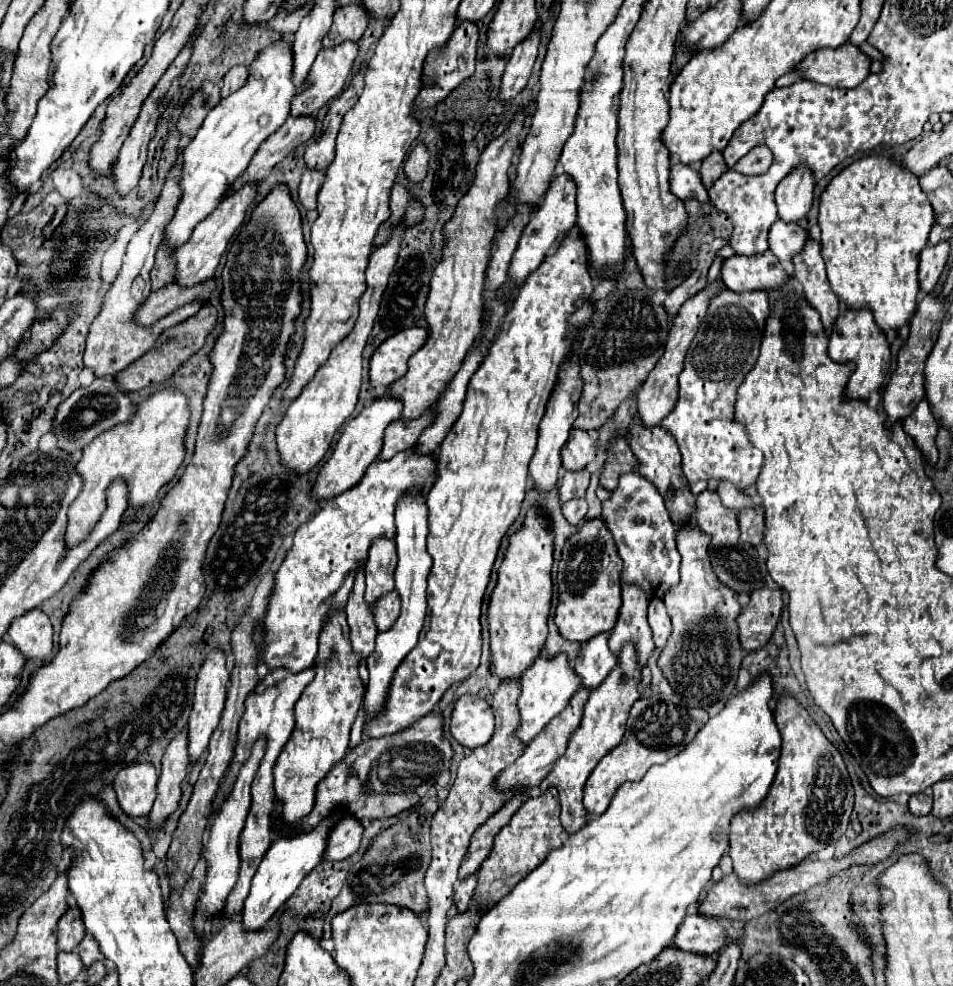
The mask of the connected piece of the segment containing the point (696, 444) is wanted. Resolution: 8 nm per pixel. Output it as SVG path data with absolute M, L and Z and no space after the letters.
M757 289L753 293L737 293L727 299L719 295L719 299L713 297L709 301L705 319L701 321L699 331L685 355L685 367L679 373L679 401L675 409L661 421L661 425L671 431L671 435L675 437L681 449L681 455L683 455L681 469L689 483L695 483L699 479L709 481L711 477L715 477L717 481L727 479L737 489L743 489L747 485L753 485L759 475L759 469L763 465L763 455L759 453L759 449L753 447L743 425L731 423L731 419L733 419L733 405L735 405L735 387L743 383L745 373L751 371L751 367L759 357L763 323L767 317L769 317L769 299L765 289Z

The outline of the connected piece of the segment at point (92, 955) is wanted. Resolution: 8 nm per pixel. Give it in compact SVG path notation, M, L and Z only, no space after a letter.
M87 933L85 939L81 941L79 955L81 955L81 961L85 967L91 967L95 961L105 961L105 957L103 957L103 953L99 953L99 945L91 933Z

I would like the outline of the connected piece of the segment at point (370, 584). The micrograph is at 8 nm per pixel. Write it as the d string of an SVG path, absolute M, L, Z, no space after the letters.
M377 537L369 547L369 557L365 563L367 577L365 601L369 607L375 607L375 601L393 589L395 565L397 565L395 539Z

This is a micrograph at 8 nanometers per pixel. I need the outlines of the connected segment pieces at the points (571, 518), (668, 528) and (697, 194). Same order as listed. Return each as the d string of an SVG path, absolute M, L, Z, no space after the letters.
M573 499L563 503L563 517L571 523L571 525L579 525L585 519L587 513L587 501L585 499Z
M637 471L623 473L617 489L601 503L601 519L613 533L617 553L623 559L623 581L637 583L649 597L663 597L671 585L679 583L681 557L675 547L675 525L669 519L663 497L651 481Z
M677 163L671 167L669 173L669 185L671 193L677 195L679 199L697 199L699 203L707 203L707 189L699 181L699 171L691 165Z

